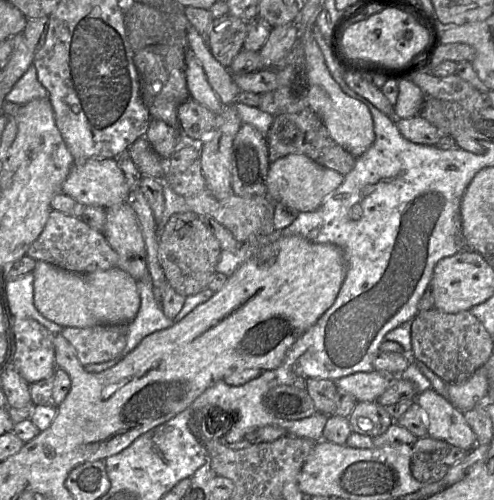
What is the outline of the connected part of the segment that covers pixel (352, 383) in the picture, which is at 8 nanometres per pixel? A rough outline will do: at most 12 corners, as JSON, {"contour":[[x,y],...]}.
{"contour":[[357,372],[335,381],[357,402],[377,401],[396,375]]}

